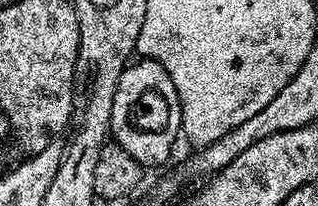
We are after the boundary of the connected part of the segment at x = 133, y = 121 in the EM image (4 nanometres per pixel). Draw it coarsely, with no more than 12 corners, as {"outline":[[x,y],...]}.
{"outline":[[159,62],[126,65],[109,131],[143,167],[181,133],[181,104]]}

